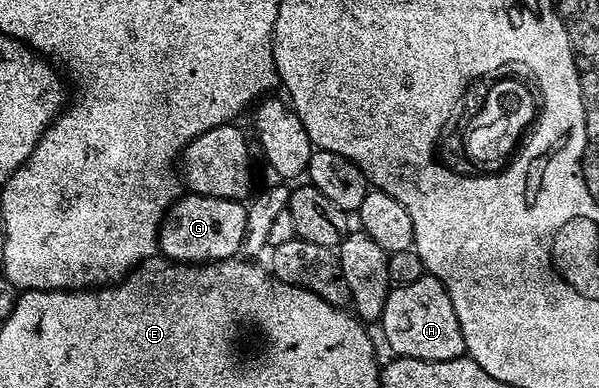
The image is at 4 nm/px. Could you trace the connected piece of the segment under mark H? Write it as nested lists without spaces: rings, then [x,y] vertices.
[[[429,273],[412,285],[391,286],[380,320],[388,345],[395,356],[404,359],[427,359],[433,363],[463,358],[466,342],[456,317],[456,309],[441,279]]]

